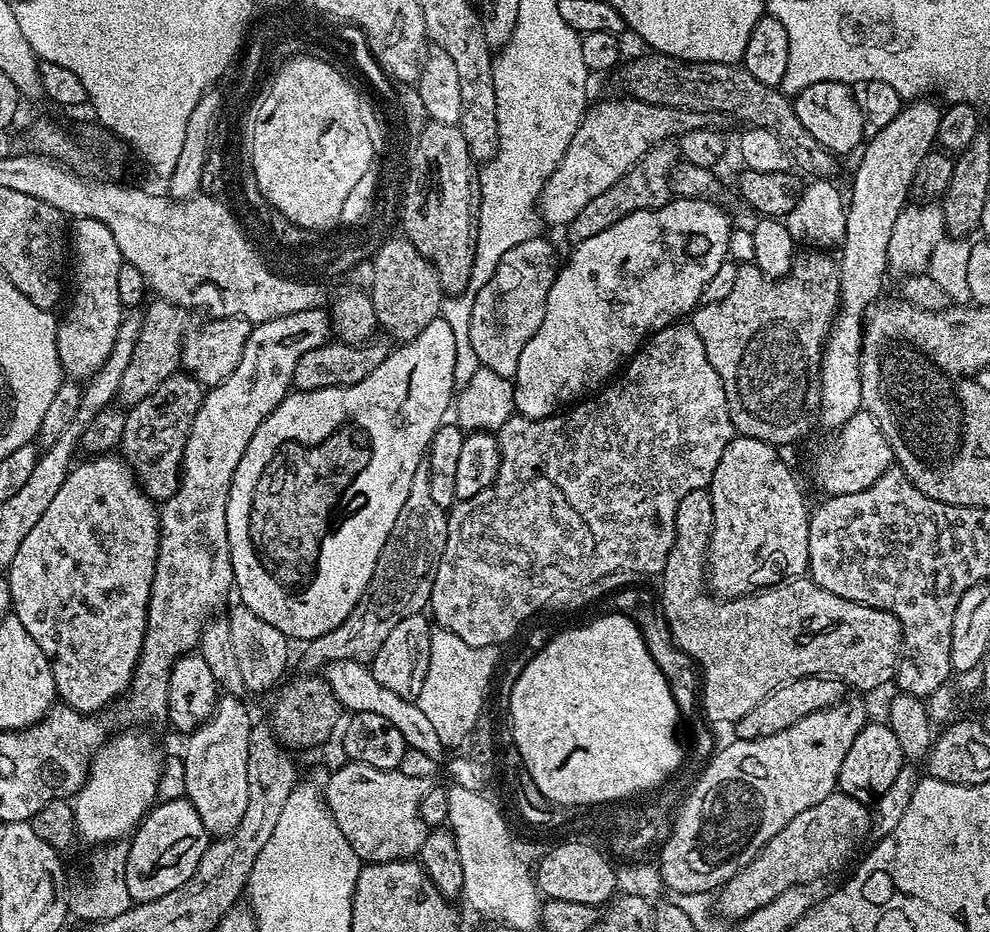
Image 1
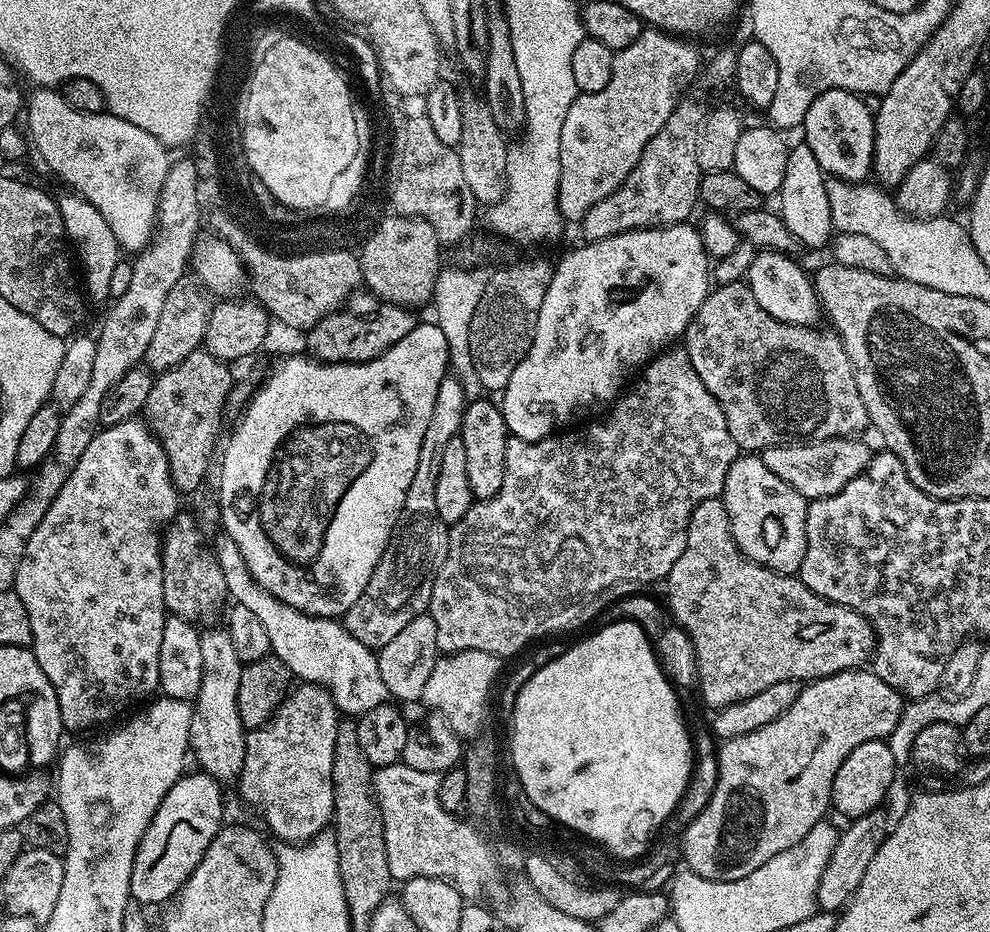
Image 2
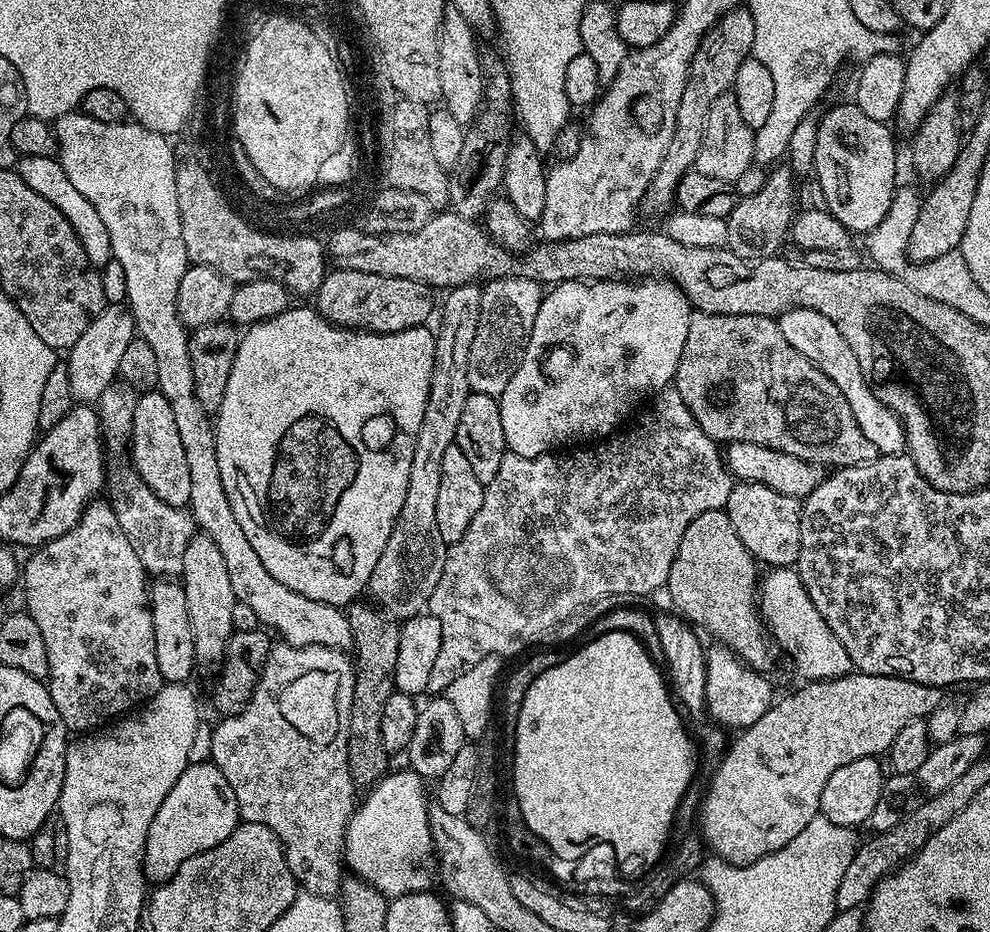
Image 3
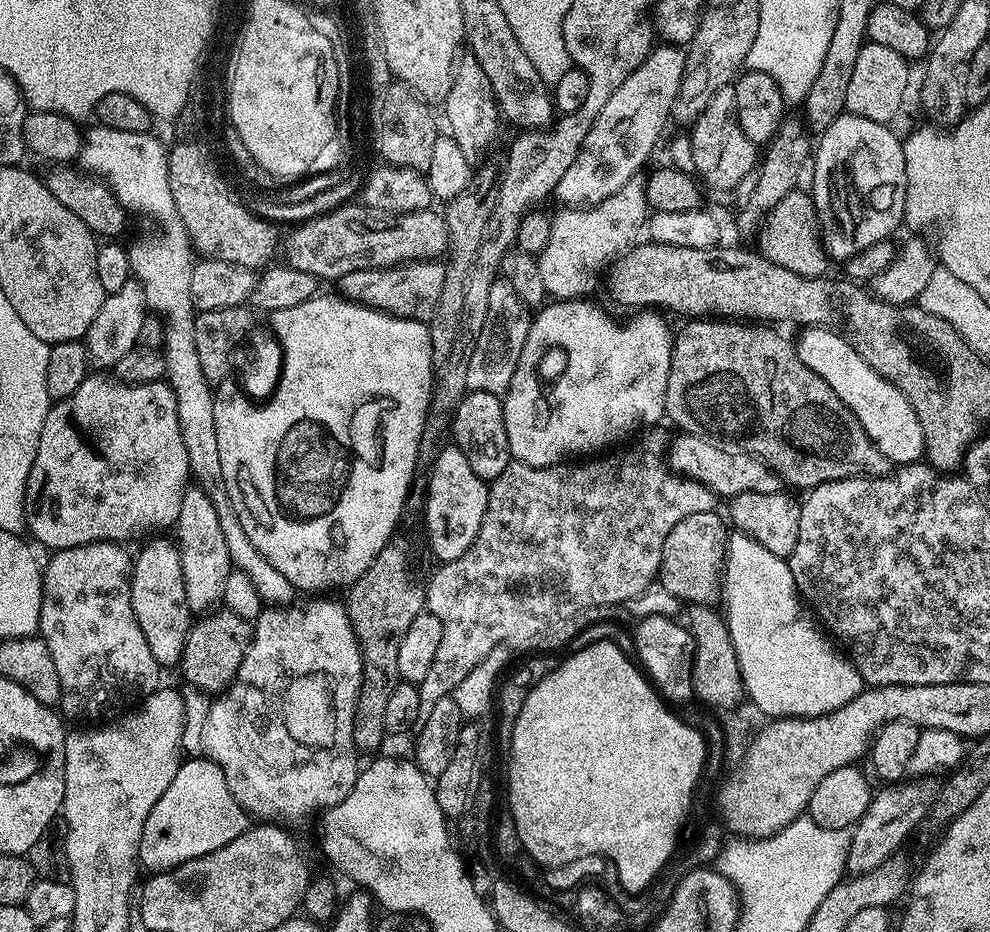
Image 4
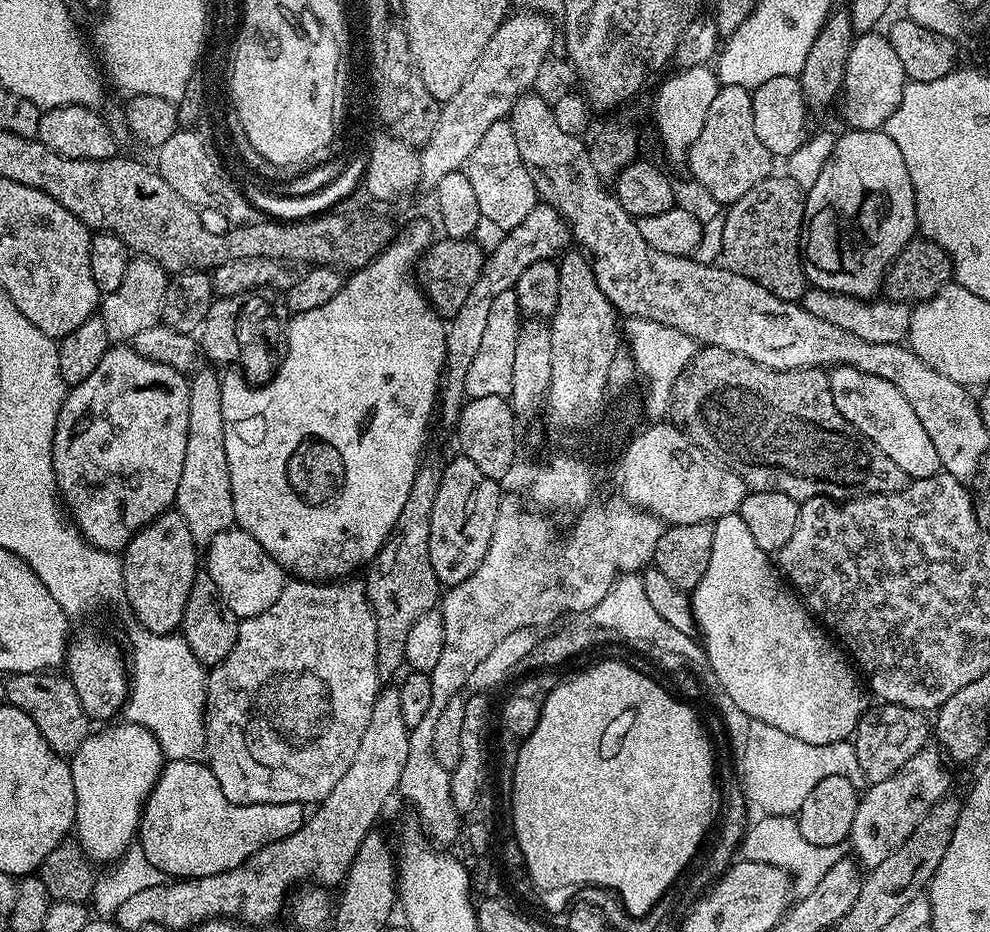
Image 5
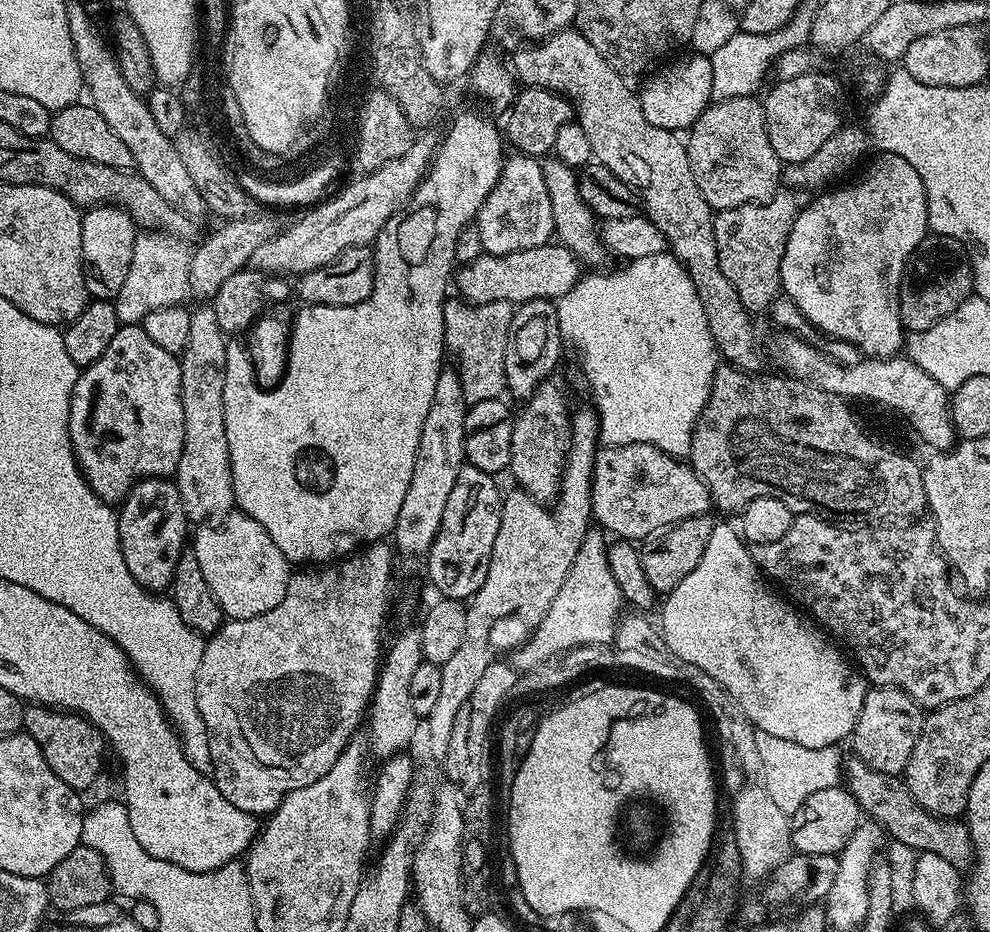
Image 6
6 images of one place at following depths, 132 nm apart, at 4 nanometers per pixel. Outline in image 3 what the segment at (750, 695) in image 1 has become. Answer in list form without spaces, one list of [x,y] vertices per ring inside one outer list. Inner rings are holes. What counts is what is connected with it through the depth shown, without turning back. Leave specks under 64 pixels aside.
[[[711,508],[710,510],[706,510],[706,514],[698,514],[698,518],[694,518],[694,522],[690,522],[690,526],[686,526],[686,534],[682,534],[682,542],[678,546],[678,554],[674,558],[674,566],[670,566],[670,574],[668,575],[666,586],[670,590],[673,609],[675,609],[677,613],[680,611],[681,614],[685,616],[683,619],[687,621],[689,625],[695,626],[697,629],[705,628],[705,630],[713,636],[711,639],[715,641],[715,643],[725,644],[735,656],[740,657],[745,664],[749,664],[752,668],[757,670],[768,670],[768,667],[772,664],[772,652],[768,649],[770,640],[766,635],[766,625],[758,607],[758,572],[756,576],[756,568],[758,569],[756,557],[750,554],[750,550],[746,550],[742,538],[738,538],[738,530],[734,530],[734,522],[730,522],[727,511],[723,508]]]

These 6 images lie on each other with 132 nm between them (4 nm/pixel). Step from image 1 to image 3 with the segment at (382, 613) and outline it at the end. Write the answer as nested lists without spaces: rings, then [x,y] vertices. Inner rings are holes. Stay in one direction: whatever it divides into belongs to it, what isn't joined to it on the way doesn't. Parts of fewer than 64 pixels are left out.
[[[474,283],[463,284],[447,293],[444,313],[440,316],[440,332],[435,333],[436,357],[430,394],[426,398],[426,414],[422,414],[418,442],[414,446],[414,462],[410,462],[410,482],[406,486],[406,502],[402,502],[402,510],[398,510],[394,530],[390,530],[390,538],[386,538],[386,550],[382,550],[382,558],[378,558],[378,566],[374,566],[374,574],[367,586],[367,591],[372,592],[371,599],[389,616],[400,622],[427,609],[428,600],[434,594],[434,586],[438,586],[438,578],[442,578],[442,566],[446,566],[448,545],[442,542],[442,534],[438,531],[438,485],[442,482],[442,454],[446,454],[450,445],[456,442],[458,421],[462,418],[462,409],[466,406],[466,398],[470,391],[468,363],[470,346],[474,346],[474,334],[478,330],[481,291],[481,285]]]

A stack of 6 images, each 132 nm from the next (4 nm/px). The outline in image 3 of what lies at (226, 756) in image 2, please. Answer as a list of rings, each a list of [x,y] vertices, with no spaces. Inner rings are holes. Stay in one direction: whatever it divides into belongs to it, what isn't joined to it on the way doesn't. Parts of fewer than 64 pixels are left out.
[[[195,534],[186,547],[182,583],[186,594],[186,610],[190,610],[190,626],[194,634],[194,654],[201,665],[219,665],[224,658],[228,639],[232,637],[234,622],[234,606],[238,603],[234,594],[234,586],[230,586],[230,574],[226,571],[226,562],[222,562],[222,554],[212,539],[203,534]]]

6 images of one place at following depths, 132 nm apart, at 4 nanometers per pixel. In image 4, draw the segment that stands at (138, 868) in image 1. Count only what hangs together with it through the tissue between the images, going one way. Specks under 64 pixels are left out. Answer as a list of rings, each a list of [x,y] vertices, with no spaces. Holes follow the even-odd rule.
[[[188,758],[181,763],[174,782],[166,786],[162,798],[154,802],[150,818],[142,830],[139,863],[149,869],[149,873],[169,872],[180,864],[214,850],[222,850],[226,842],[234,842],[250,826],[249,813],[230,794],[226,786],[226,774],[214,761],[207,758]]]

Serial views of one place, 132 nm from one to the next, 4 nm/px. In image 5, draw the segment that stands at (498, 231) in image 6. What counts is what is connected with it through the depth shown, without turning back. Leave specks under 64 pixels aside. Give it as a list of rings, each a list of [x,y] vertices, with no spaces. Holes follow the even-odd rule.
[[[507,119],[494,122],[486,134],[482,134],[482,142],[474,146],[466,171],[470,186],[474,186],[474,198],[481,217],[499,230],[518,226],[518,222],[536,208],[538,193],[534,182],[530,182],[530,174],[526,174],[522,154],[518,154],[518,142],[514,142],[514,130]]]

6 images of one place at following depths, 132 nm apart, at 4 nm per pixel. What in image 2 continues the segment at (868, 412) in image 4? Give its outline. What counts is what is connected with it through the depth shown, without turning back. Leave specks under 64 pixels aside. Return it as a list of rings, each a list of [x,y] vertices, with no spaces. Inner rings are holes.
[[[769,248],[757,251],[754,262],[750,262],[750,270],[746,277],[748,289],[754,294],[754,299],[770,318],[778,318],[780,322],[793,324],[794,326],[816,326],[822,320],[820,300],[816,296],[816,286],[811,275],[804,273],[804,268],[787,252],[775,252]]]

